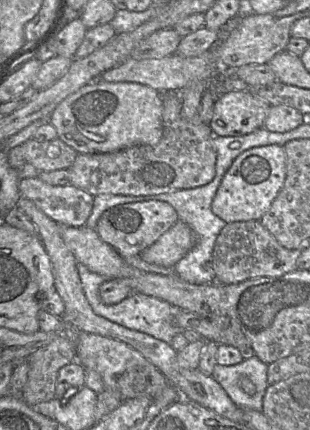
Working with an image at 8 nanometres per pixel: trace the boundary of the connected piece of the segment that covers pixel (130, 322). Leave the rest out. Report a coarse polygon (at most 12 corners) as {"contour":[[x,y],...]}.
{"contour":[[77,263],[93,311],[111,322],[171,345],[180,332],[176,308],[132,292],[101,301],[107,278]]}

